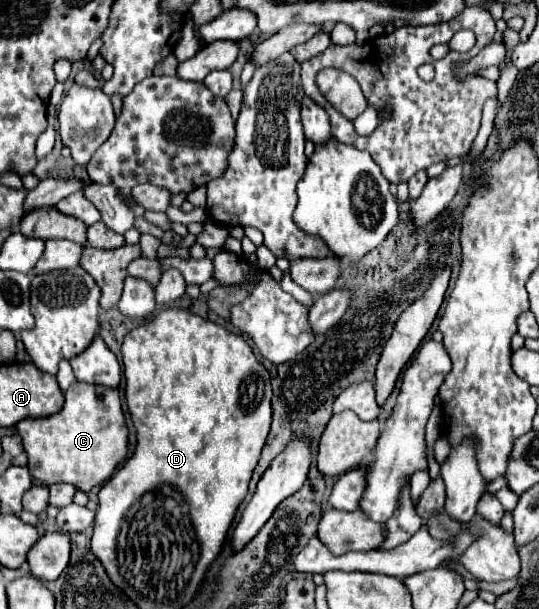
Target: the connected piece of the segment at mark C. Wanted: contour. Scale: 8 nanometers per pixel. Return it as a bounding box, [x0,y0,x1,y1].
[17,382,127,492]

